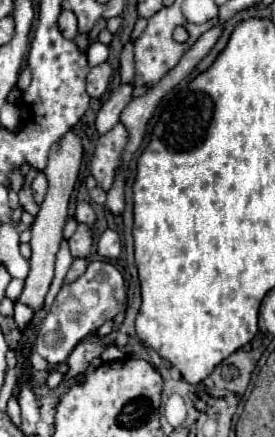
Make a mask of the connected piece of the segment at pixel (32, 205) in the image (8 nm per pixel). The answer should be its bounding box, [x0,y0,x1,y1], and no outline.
[18,187,40,217]

